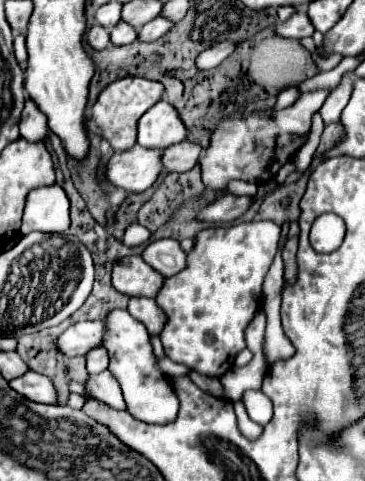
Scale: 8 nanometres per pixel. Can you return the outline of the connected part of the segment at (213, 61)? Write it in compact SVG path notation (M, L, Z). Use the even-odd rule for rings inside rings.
M222 43L222 45L214 45L206 51L202 51L198 57L196 57L196 69L198 71L208 71L208 69L214 69L218 67L232 51L234 51L236 45L230 45L230 43Z

